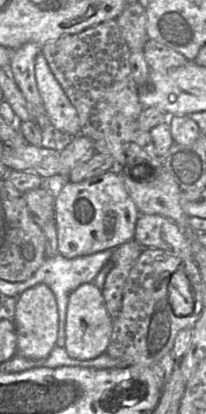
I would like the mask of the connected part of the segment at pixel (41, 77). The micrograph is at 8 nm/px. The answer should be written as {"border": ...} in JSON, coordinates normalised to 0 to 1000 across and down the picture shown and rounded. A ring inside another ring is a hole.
{"border":[[[199,128],[180,133],[170,145],[170,186],[257,307],[345,331],[393,326],[379,271]]]}

